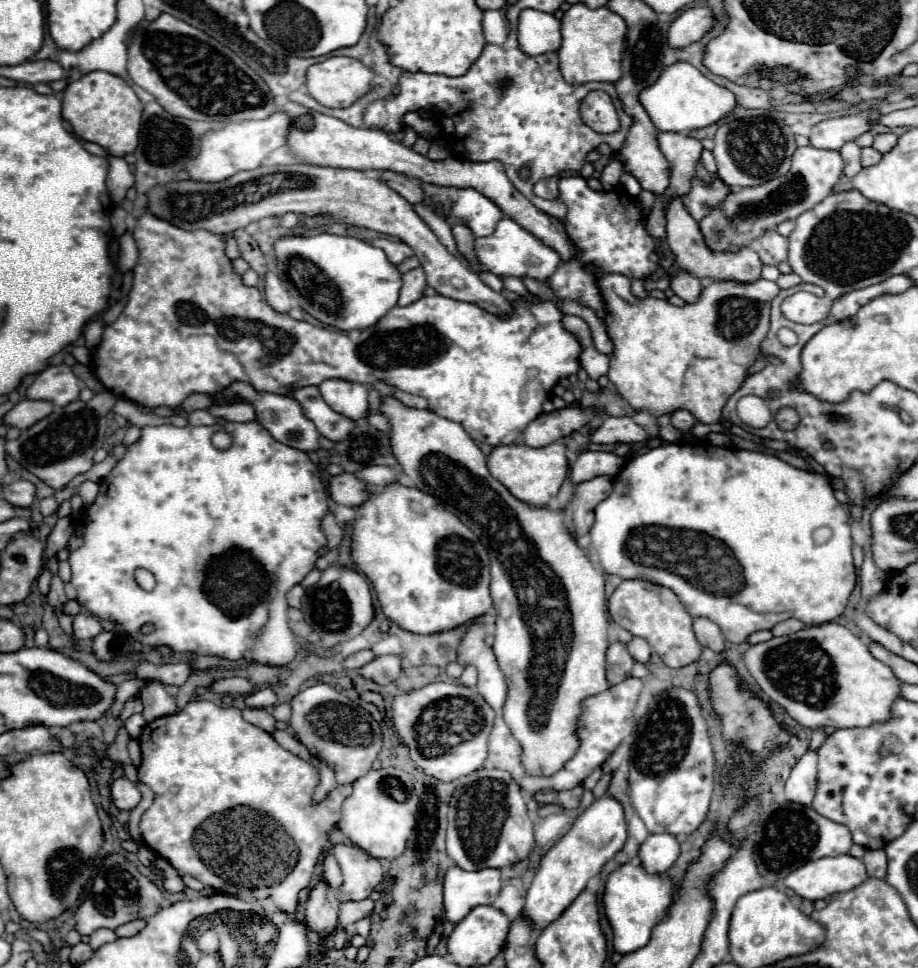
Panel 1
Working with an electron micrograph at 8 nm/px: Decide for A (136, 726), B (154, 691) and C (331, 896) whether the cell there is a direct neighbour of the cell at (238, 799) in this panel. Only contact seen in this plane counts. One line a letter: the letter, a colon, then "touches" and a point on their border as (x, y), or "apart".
A: touches (142, 730)
B: touches (162, 717)
C: touches (339, 894)

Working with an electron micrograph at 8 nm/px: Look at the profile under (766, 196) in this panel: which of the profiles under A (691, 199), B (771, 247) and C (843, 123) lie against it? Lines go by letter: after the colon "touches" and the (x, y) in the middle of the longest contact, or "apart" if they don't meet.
A: touches (716, 207)
B: touches (761, 235)
C: touches (823, 148)

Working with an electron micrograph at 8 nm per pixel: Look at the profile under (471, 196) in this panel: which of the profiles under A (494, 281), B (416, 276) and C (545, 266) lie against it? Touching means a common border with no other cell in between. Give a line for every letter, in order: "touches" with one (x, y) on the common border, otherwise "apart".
A: apart
B: apart
C: touches (490, 233)

